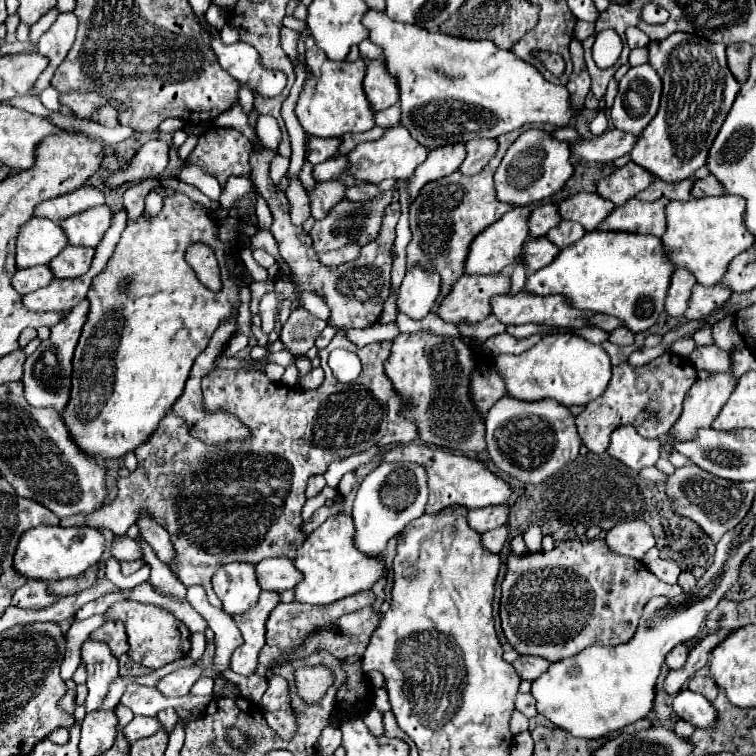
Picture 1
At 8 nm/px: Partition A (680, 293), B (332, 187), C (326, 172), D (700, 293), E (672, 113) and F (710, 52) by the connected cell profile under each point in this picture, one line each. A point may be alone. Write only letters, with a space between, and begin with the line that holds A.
A
B
C
D
E F

